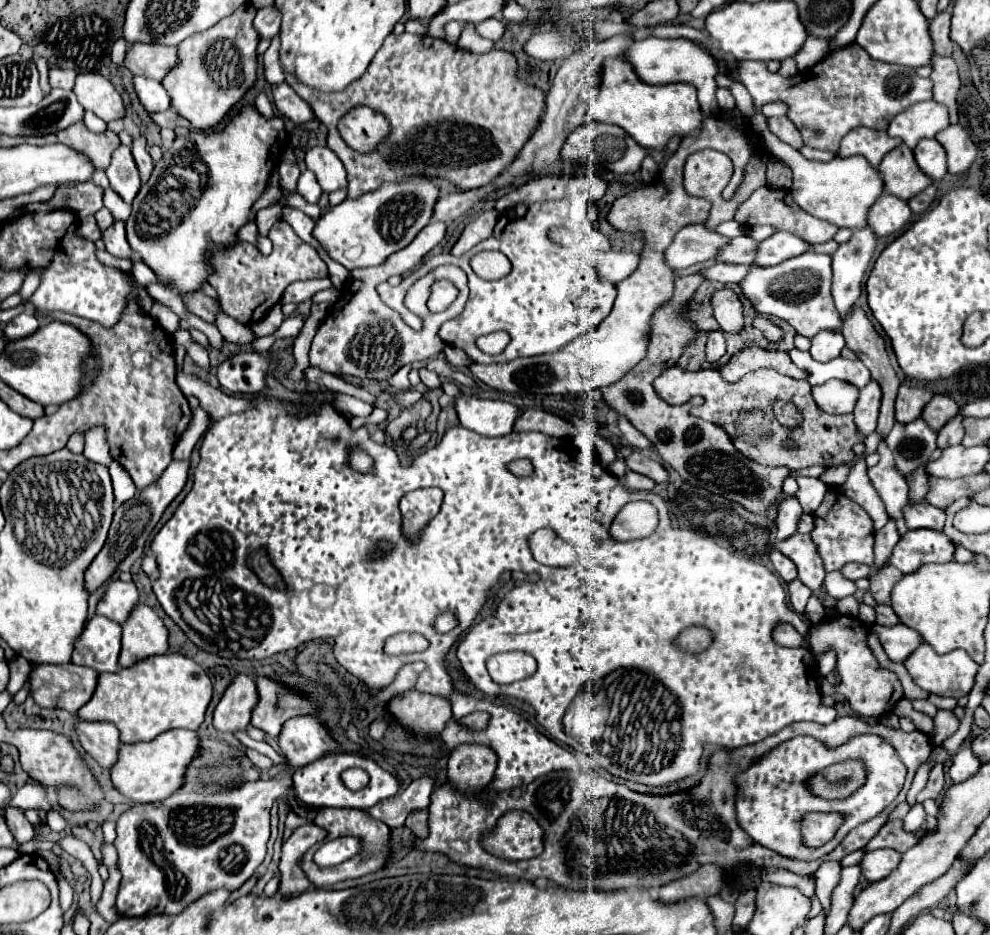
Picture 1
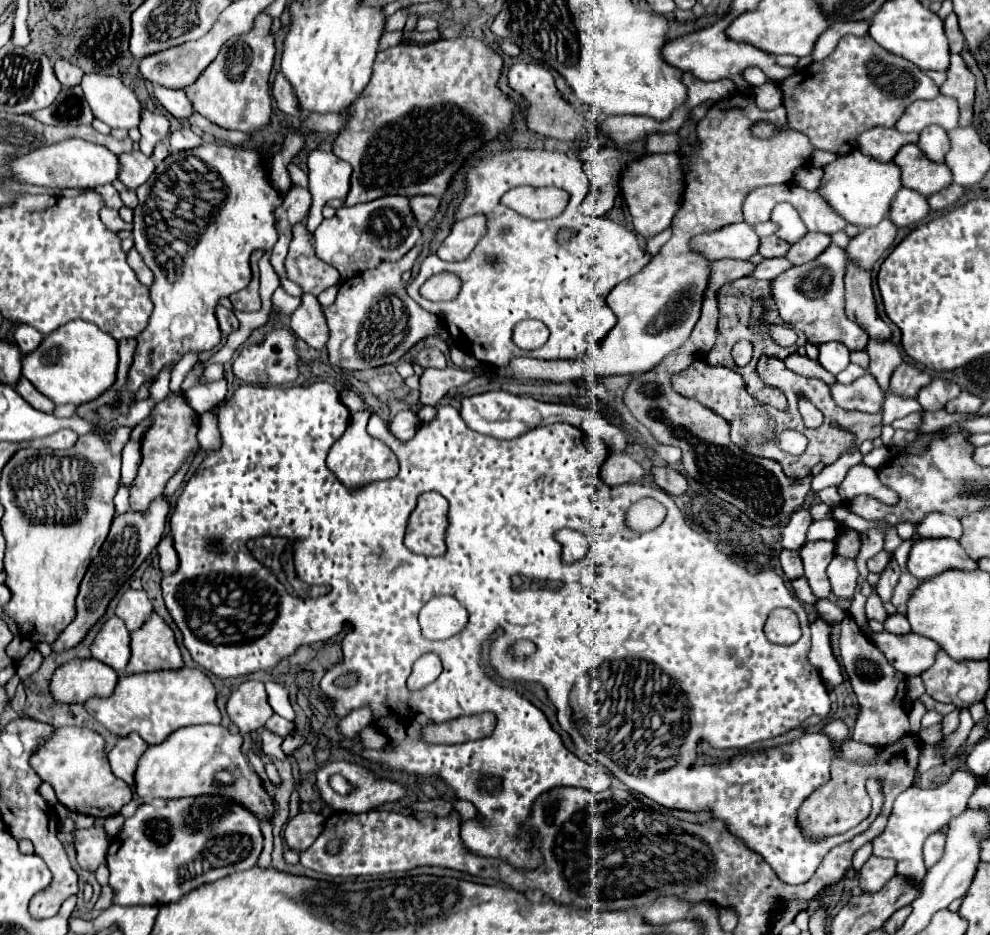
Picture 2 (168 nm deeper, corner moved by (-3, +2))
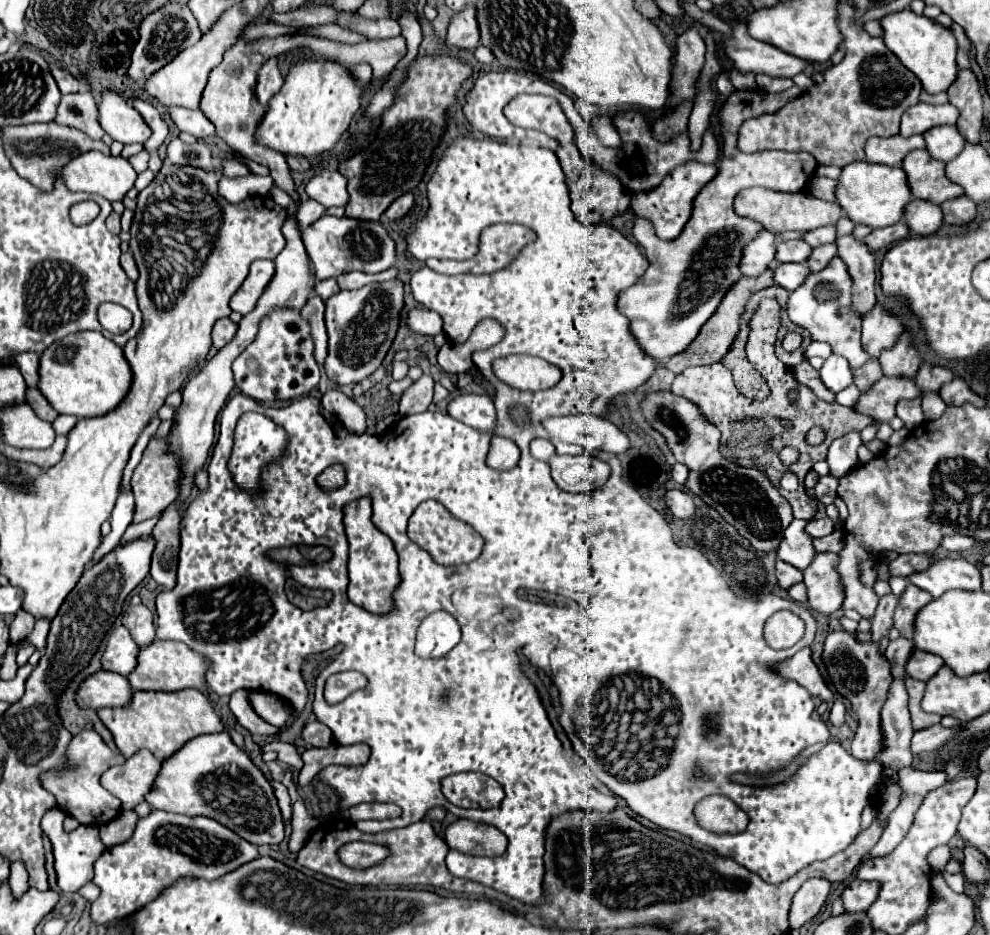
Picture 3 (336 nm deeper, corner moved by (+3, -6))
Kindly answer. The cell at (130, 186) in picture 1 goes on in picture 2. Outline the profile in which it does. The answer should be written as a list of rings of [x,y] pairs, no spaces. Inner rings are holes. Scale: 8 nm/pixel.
[[[140,150],[120,154],[118,158],[120,158],[120,178],[118,180],[130,190],[136,190],[138,186],[142,186],[154,172],[154,162],[146,158]]]

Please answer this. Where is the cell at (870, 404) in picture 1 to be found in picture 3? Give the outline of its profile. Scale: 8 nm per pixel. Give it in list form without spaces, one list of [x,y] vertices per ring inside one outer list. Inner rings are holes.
[[[876,304],[870,314],[862,318],[862,346],[872,356],[878,358],[880,350],[894,346],[904,330],[902,316]]]

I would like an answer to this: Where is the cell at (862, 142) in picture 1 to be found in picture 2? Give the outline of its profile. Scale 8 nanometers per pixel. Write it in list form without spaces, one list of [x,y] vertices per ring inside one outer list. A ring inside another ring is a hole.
[[[870,128],[858,138],[858,150],[880,162],[890,162],[896,152],[910,142],[918,142],[918,134],[902,134],[896,128]]]

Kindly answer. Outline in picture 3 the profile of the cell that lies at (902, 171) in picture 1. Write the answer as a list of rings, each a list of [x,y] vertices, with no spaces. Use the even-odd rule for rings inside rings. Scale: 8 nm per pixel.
[[[912,150],[902,162],[914,198],[942,204],[964,194],[962,186],[946,178],[946,164],[930,158],[928,150]]]

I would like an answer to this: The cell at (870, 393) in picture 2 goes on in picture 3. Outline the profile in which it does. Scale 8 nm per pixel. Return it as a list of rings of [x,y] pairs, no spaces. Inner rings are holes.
[[[882,378],[870,392],[864,392],[856,404],[856,410],[876,418],[880,422],[890,422],[894,418],[894,406],[902,398],[918,398],[918,386],[912,378]]]

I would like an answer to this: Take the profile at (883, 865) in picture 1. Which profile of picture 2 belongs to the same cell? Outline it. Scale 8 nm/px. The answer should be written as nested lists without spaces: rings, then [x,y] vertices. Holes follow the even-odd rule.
[[[870,856],[860,870],[860,888],[864,892],[878,892],[896,874],[896,862],[892,858]]]

